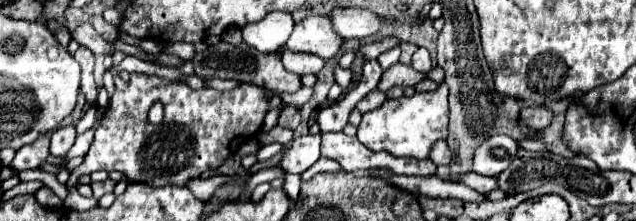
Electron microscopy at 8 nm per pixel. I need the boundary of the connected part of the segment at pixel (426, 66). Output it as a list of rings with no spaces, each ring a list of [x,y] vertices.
[[[419,47],[419,49],[413,53],[411,67],[413,67],[413,69],[417,69],[417,71],[427,73],[427,71],[433,67],[433,65],[431,65],[431,55],[429,55],[429,51],[427,51],[427,49],[423,49],[423,47]]]

